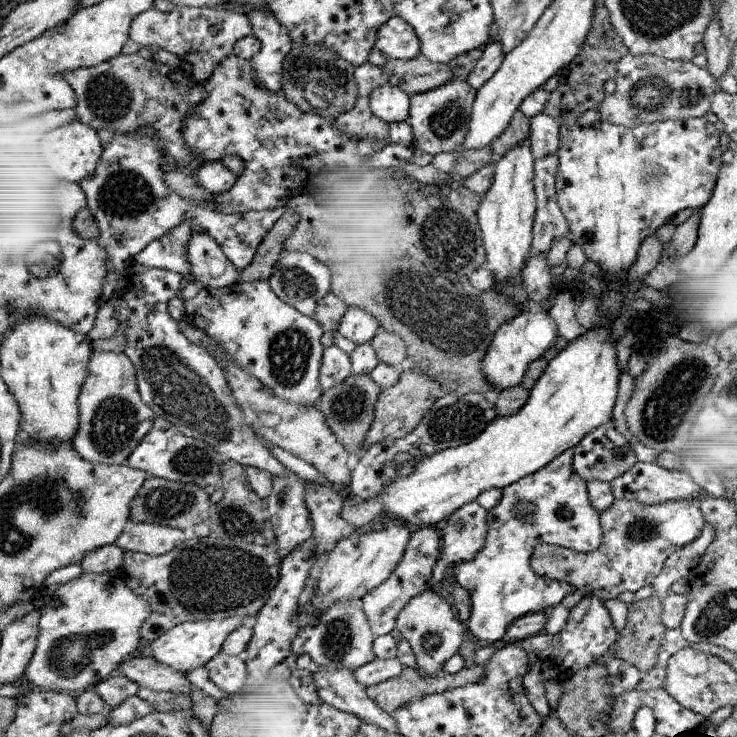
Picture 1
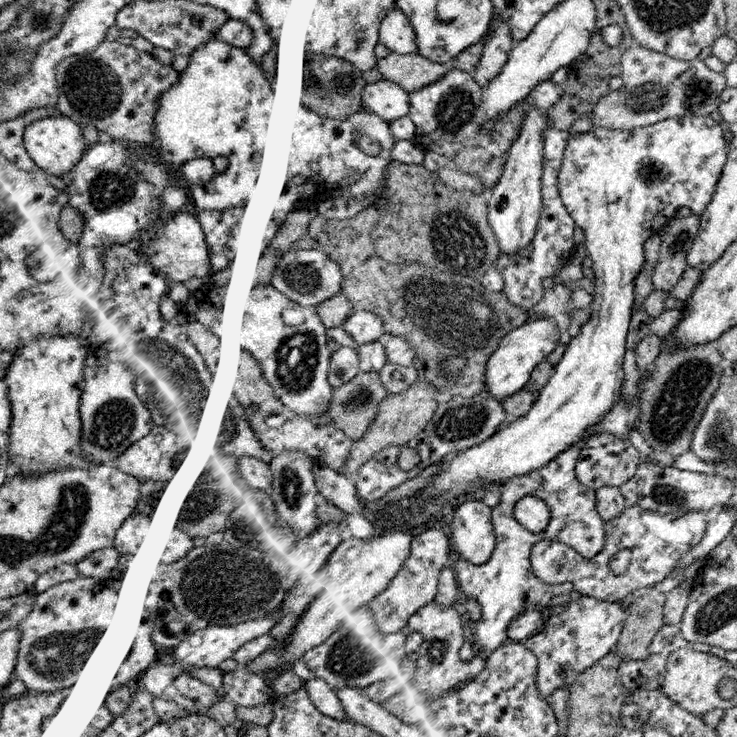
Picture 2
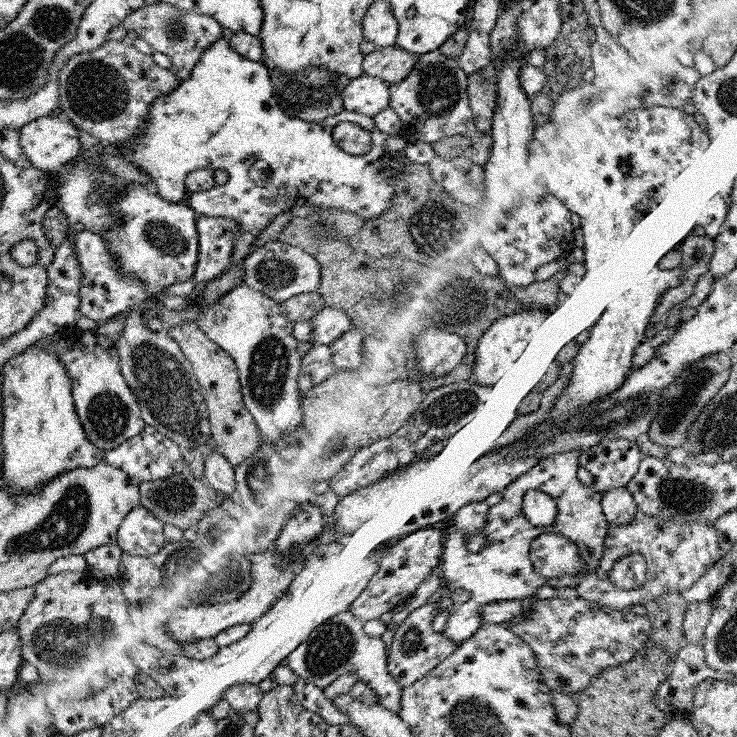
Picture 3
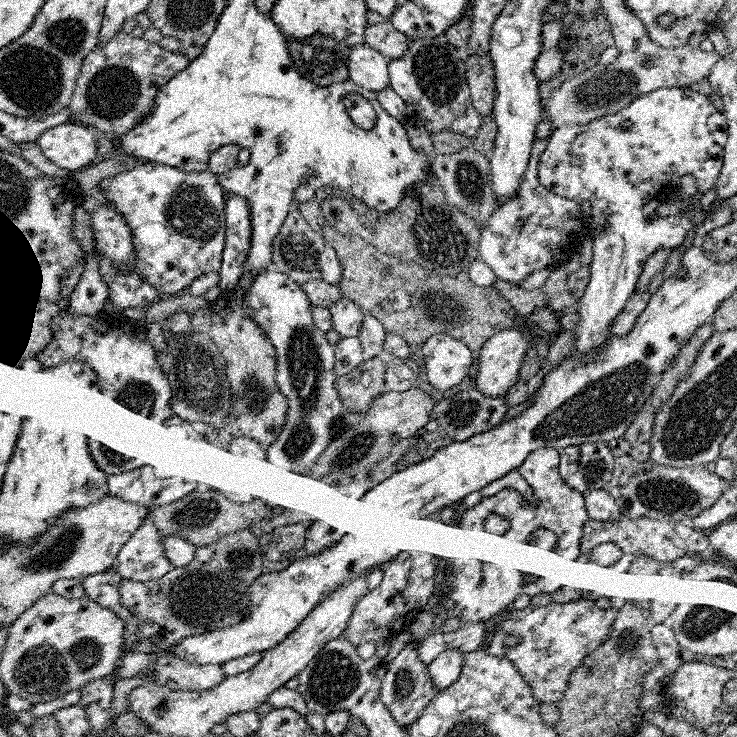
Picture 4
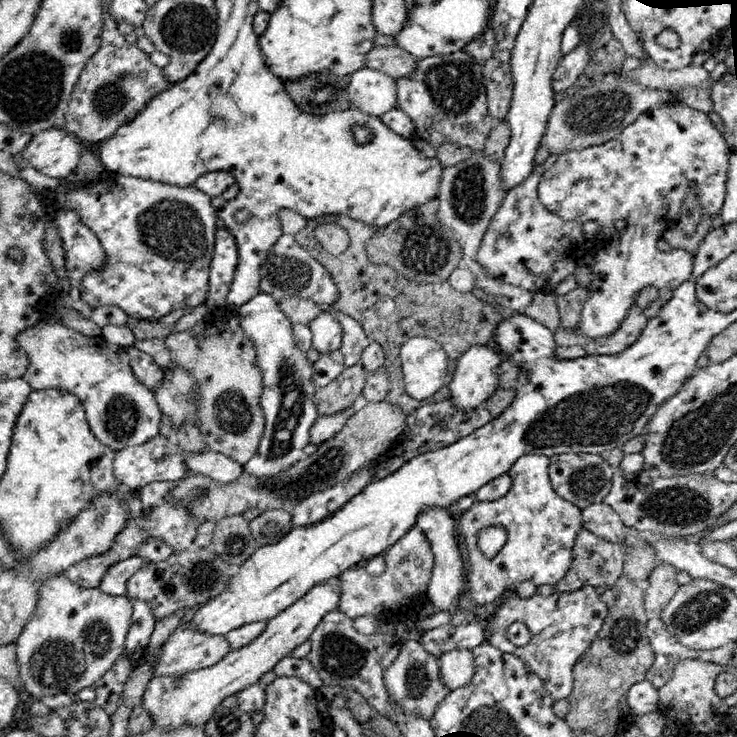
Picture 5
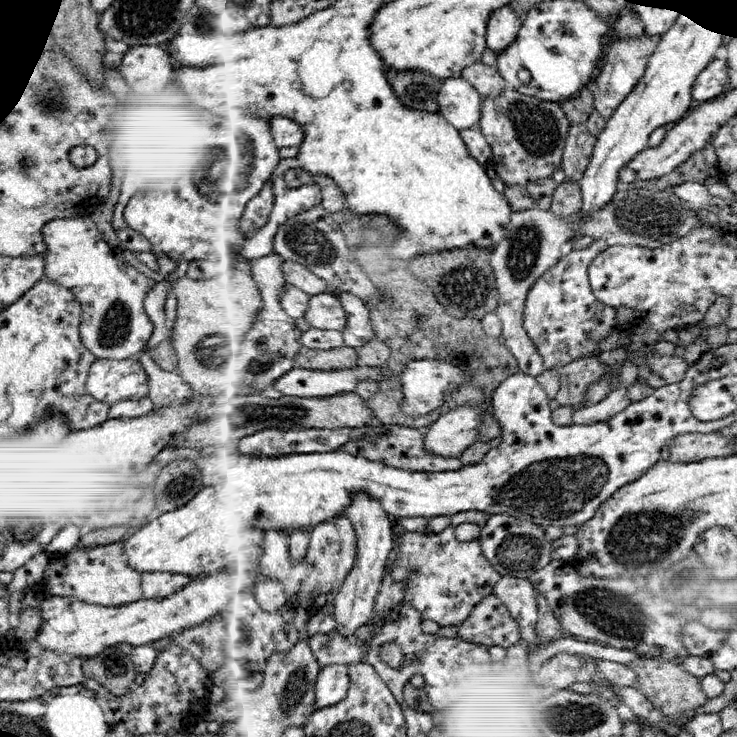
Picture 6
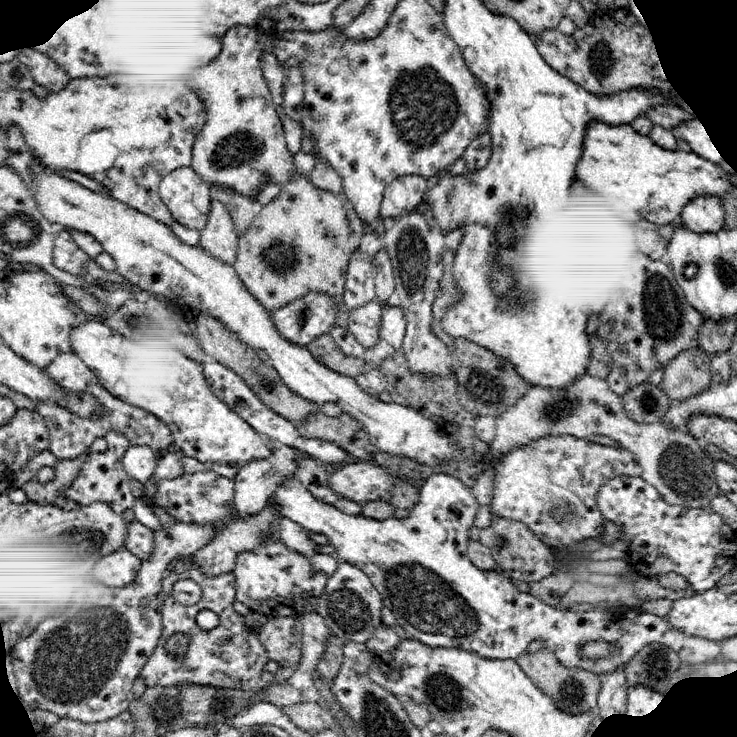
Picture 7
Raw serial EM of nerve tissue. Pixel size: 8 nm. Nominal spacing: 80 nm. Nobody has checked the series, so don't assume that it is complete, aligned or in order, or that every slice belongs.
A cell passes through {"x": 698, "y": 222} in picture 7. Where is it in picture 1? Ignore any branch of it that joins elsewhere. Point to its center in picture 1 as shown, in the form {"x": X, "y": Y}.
{"x": 397, "y": 39}

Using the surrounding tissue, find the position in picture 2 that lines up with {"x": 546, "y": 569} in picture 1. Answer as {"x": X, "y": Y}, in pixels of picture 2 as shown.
{"x": 553, "y": 568}

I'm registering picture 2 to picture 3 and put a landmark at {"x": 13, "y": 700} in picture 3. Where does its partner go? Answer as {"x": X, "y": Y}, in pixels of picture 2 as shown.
{"x": 2, "y": 714}

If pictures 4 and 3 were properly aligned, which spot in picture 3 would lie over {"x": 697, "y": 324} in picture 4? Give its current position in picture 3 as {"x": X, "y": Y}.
{"x": 713, "y": 353}

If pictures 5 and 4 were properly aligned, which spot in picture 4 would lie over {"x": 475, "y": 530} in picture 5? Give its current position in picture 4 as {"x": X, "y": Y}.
{"x": 484, "y": 519}

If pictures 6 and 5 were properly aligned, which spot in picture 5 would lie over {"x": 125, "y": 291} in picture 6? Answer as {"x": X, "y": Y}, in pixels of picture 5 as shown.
{"x": 118, "y": 374}

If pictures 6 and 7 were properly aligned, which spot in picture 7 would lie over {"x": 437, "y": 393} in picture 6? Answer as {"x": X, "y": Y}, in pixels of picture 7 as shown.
{"x": 392, "y": 441}

